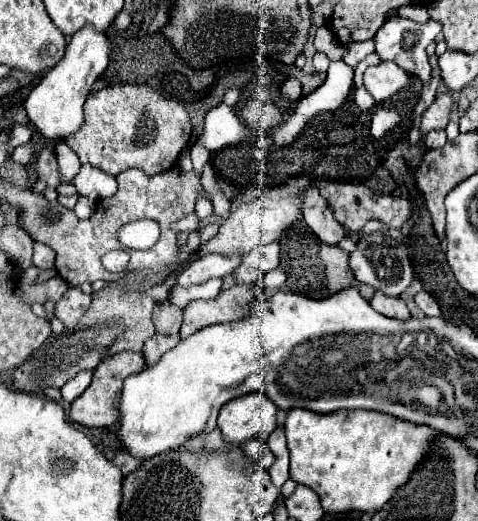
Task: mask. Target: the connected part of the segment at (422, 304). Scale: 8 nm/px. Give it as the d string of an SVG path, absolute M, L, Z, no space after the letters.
M420 291L416 295L416 305L428 315L428 317L434 317L434 315L440 315L440 305L436 303L434 295L428 293L428 291Z

